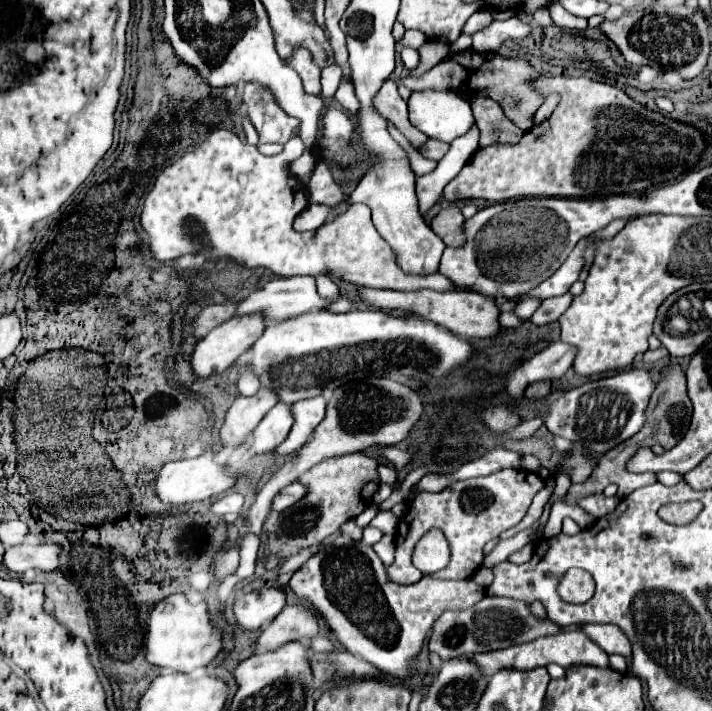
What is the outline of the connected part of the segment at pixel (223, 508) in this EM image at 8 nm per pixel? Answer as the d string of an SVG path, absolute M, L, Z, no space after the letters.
M228 493L224 495L222 499L214 501L210 511L216 513L216 515L226 515L226 513L240 513L242 509L242 503L244 503L244 497L240 493Z

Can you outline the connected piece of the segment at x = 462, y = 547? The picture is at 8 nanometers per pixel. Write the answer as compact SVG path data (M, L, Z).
M502 469L498 473L466 479L464 485L452 485L446 487L440 493L426 493L416 491L414 499L408 503L406 515L400 519L394 543L396 543L396 557L394 563L386 569L390 581L398 585L412 585L418 583L424 575L412 565L410 555L418 539L430 529L438 527L446 539L452 545L452 557L448 567L442 571L436 571L432 577L436 579L468 579L474 575L474 571L482 563L484 545L492 539L496 539L502 531L518 525L522 517L526 515L532 497L536 491L542 489L542 479L534 475L534 471L514 471L514 469Z

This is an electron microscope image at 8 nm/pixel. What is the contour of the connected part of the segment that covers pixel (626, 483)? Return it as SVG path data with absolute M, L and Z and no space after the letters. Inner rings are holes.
M626 441L614 447L612 451L604 453L604 459L600 459L598 467L595 468L591 476L581 483L572 484L568 493L562 498L563 502L576 505L580 497L586 495L602 493L608 483L616 483L620 487L620 497L630 495L632 491L656 483L656 473L628 473L624 469L624 463L628 461L628 455L632 451L626 449Z

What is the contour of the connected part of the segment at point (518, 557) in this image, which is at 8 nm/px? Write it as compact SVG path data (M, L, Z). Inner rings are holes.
M526 545L526 547L522 547L520 551L516 551L516 553L512 553L510 557L508 557L508 561L510 563L526 563L530 557L532 557L532 551L534 551L534 547L532 545Z

